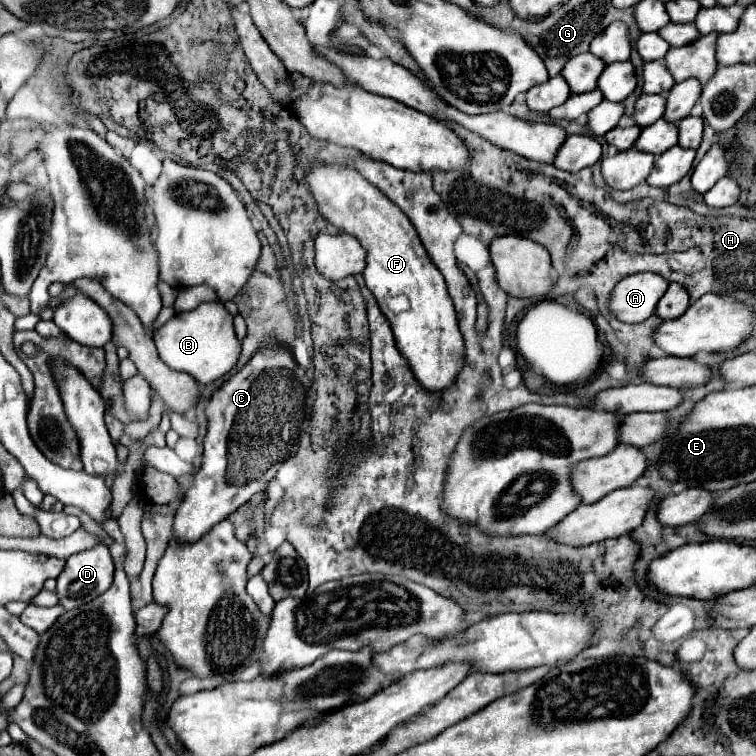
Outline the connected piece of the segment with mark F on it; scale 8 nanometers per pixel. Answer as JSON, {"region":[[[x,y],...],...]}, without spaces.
{"region":[[[339,165],[313,167],[309,185],[321,215],[341,231],[357,237],[367,249],[367,267],[363,271],[365,285],[375,295],[381,313],[387,317],[397,349],[407,359],[415,379],[427,393],[443,393],[443,389],[449,389],[455,383],[459,369],[465,365],[465,341],[445,279],[429,259],[415,227],[397,205],[387,201],[387,197],[355,169]]]}

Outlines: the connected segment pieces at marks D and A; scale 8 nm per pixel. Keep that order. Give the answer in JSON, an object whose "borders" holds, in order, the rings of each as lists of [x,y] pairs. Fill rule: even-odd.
{"borders":[[[[103,543],[71,555],[63,573],[57,577],[59,603],[69,611],[93,601],[109,589],[113,571],[109,549]]],[[[637,273],[621,279],[613,289],[609,309],[623,323],[643,323],[649,319],[669,281],[657,273]]]]}

